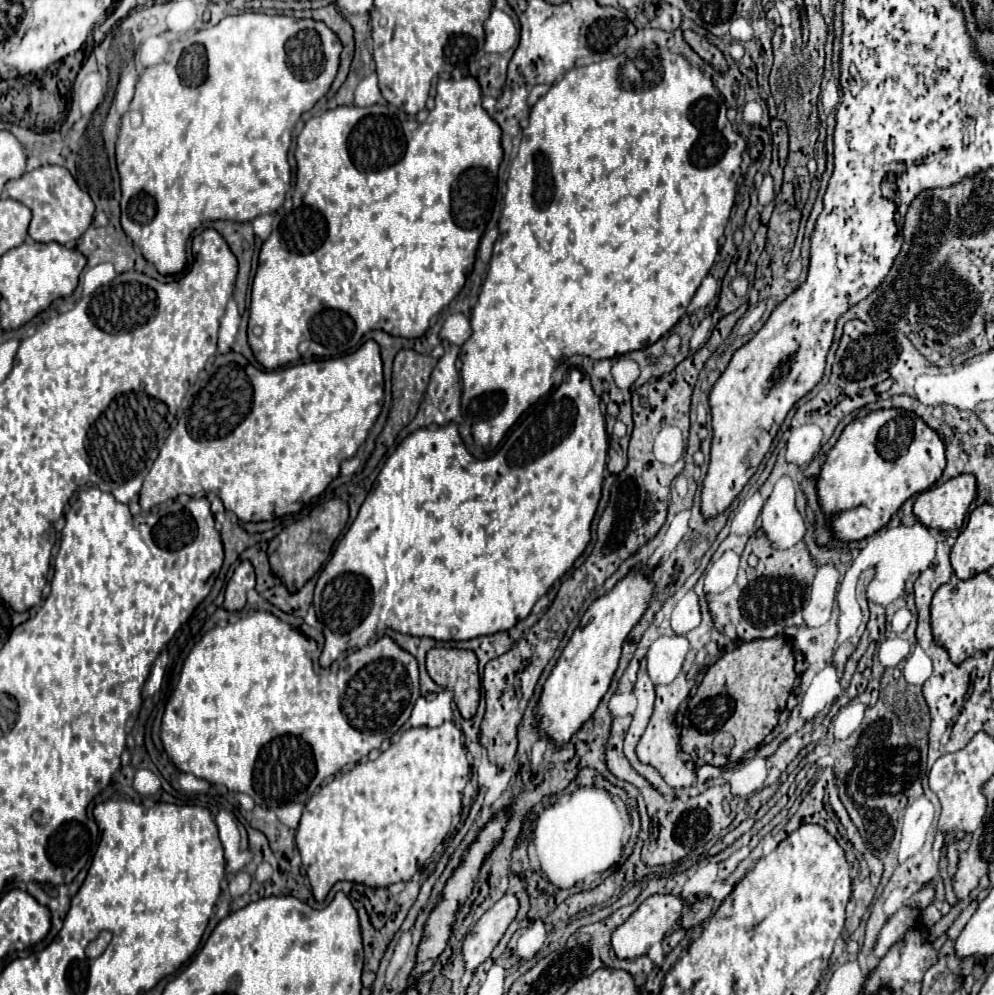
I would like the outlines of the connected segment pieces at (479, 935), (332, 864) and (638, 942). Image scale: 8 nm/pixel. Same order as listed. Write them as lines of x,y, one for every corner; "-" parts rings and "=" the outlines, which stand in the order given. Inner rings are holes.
506,893
496,905
492,905
476,923
476,927
464,939
464,961
466,969
474,971
480,963
484,963
492,949
498,945
508,925
518,915
518,899
514,893
=
444,721
440,727
408,729
398,743
382,751
376,761
360,761
352,771
324,785
304,807
296,845
302,855
302,865
312,885
314,899
322,903
338,881
356,881
372,889
384,889
398,881
410,881
424,863
434,855
434,849
452,829
452,819
462,809
462,791
470,781
470,765
466,759
462,731
454,721
=
652,895
646,901
642,901
640,907
626,919
626,923
622,923
612,935
612,947
616,951
616,957
634,961
634,959
646,955
650,951
650,947
654,943
662,941
666,937
666,933
672,931
672,927
678,923
678,919
682,915
682,907
684,907
684,901
676,895

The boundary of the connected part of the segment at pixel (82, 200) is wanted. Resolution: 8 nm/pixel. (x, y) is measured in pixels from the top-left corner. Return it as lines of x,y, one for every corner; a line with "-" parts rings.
42,165
34,171
24,173
20,179
8,181
6,191
12,199
20,201
22,205
26,205
32,211
28,235
38,243
56,241
56,243
64,245
68,241
82,237
82,233
92,223
94,203
92,203
90,195
78,187
78,183
70,175
70,171
64,167

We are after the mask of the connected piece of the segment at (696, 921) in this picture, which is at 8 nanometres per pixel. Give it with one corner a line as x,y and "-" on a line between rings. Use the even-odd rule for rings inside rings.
712,897
698,899
696,903
692,903
684,911
684,915
682,915
682,927
690,929
690,927
696,927
696,925
702,925
712,915
712,907
714,907
714,899

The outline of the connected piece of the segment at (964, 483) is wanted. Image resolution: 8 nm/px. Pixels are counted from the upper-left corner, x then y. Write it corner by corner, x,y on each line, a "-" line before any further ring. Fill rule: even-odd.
958,475
942,485
920,493
914,503
914,515
926,527
952,531
964,525
970,503
976,497
976,477

